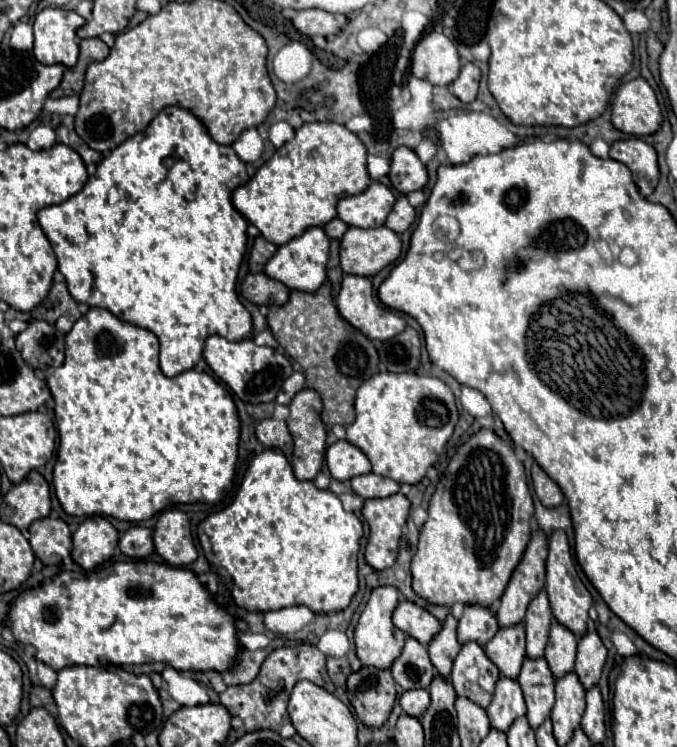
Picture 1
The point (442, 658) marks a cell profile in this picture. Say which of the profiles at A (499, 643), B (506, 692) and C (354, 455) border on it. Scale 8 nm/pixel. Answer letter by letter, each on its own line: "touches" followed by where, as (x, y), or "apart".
A: apart
B: apart
C: apart

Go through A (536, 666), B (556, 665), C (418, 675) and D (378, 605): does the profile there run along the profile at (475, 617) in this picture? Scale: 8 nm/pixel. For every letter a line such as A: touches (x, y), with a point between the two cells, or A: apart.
A: apart
B: apart
C: apart
D: apart

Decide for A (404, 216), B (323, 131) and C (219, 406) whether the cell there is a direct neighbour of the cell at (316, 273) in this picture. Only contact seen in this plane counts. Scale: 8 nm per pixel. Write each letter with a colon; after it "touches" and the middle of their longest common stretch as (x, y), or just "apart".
A: apart
B: touches (300, 234)
C: apart

